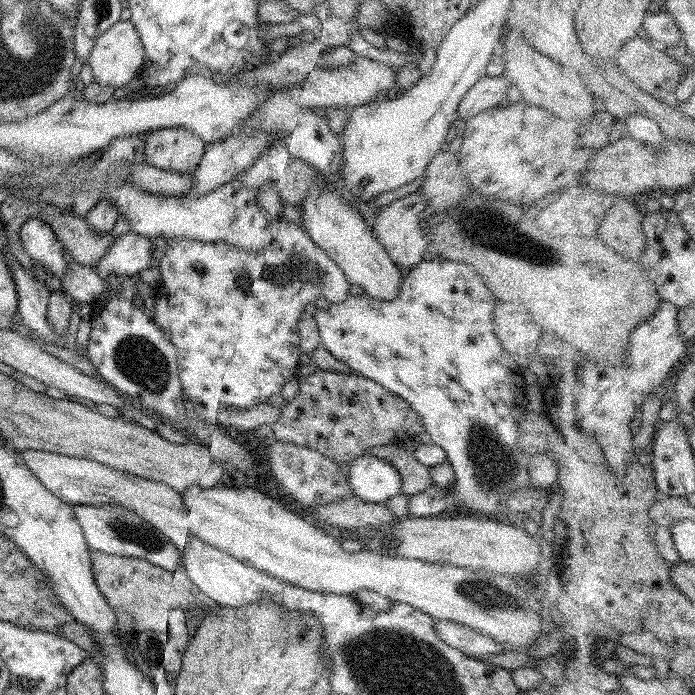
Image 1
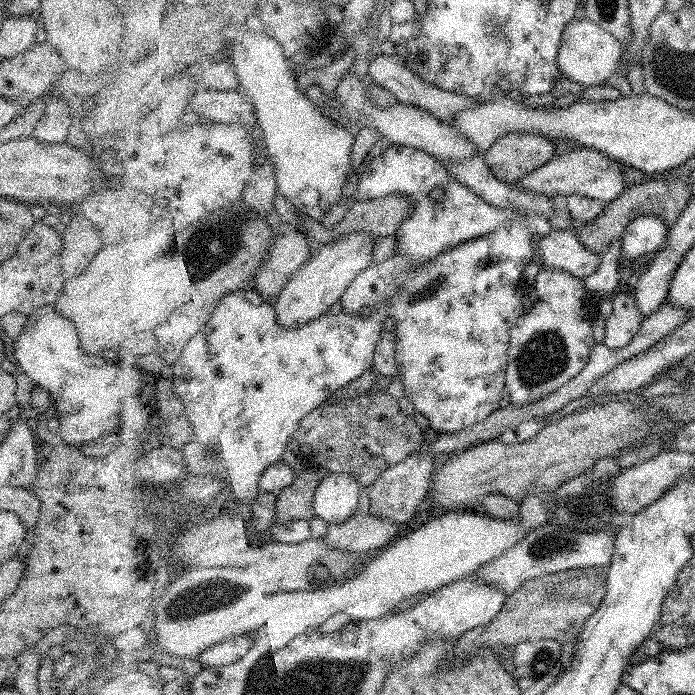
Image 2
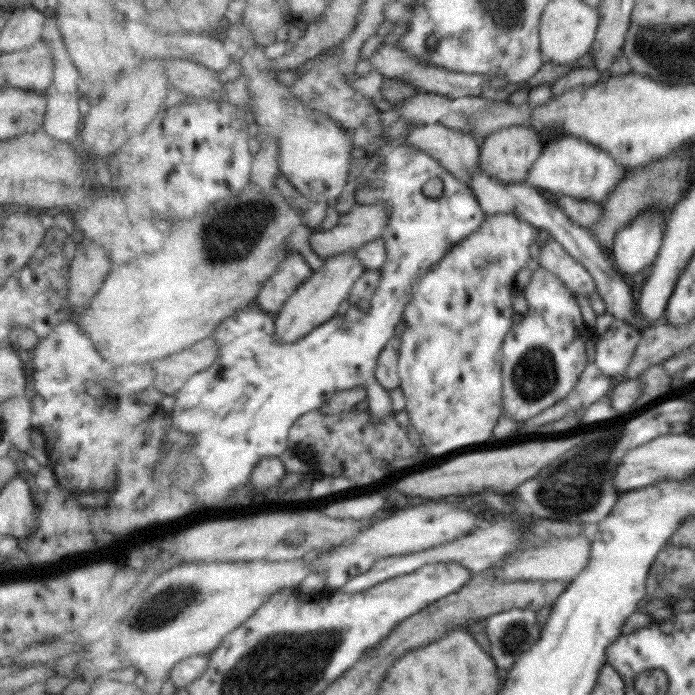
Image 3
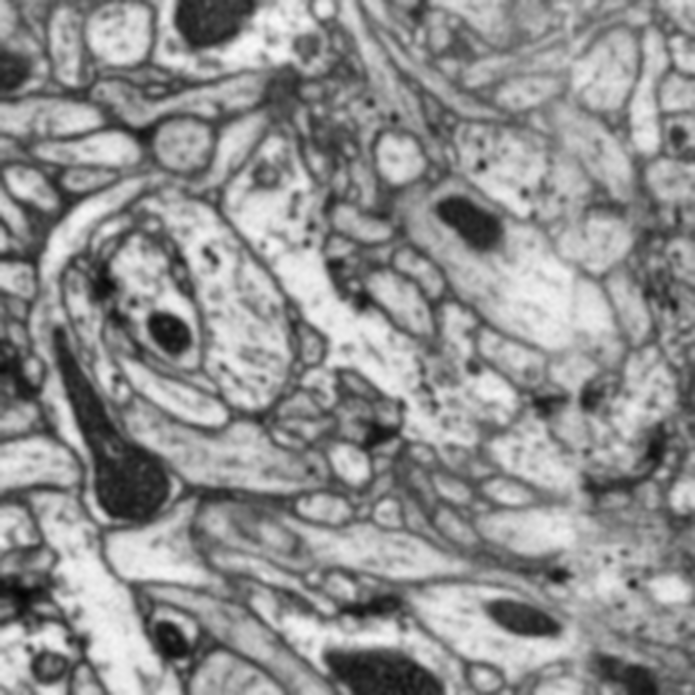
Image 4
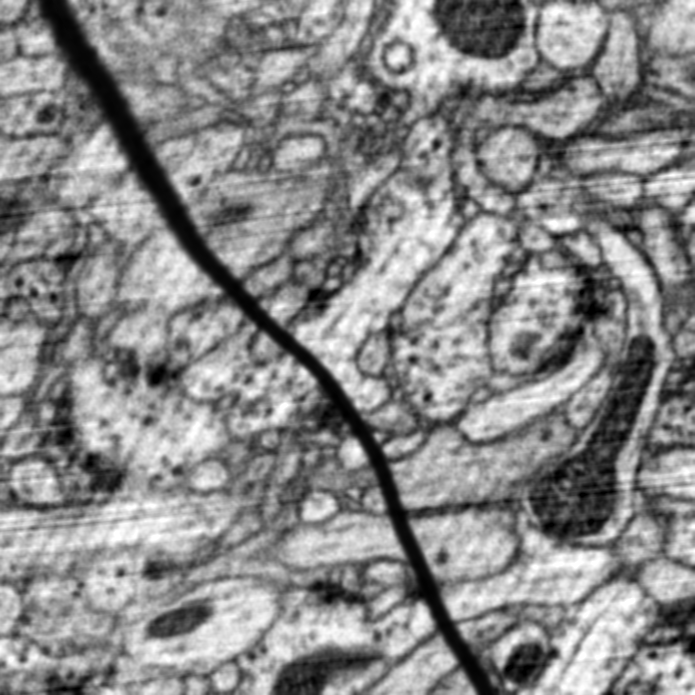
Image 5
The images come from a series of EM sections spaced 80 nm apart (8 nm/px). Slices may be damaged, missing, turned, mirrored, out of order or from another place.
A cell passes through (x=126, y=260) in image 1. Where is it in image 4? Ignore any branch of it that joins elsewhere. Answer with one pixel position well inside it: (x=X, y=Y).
(x=110, y=229)

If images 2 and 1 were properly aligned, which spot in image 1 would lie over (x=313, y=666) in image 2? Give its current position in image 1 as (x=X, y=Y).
(x=386, y=632)

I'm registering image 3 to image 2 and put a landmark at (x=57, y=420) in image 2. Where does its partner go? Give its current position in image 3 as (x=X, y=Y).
(x=53, y=466)

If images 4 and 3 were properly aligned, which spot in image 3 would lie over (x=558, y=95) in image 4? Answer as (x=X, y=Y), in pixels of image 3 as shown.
(x=143, y=75)

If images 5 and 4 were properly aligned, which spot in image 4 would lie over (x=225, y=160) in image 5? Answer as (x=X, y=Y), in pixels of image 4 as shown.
(x=466, y=158)

